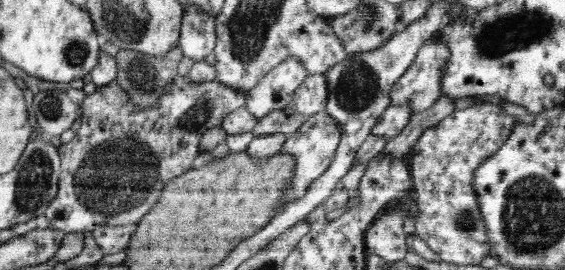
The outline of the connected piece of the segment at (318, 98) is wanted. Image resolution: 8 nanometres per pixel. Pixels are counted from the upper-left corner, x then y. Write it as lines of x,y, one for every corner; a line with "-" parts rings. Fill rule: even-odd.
308,74
308,77
304,79
304,83
293,93
292,105
296,106
296,118
299,119
324,112
326,105
328,105
328,82
326,82
326,75

